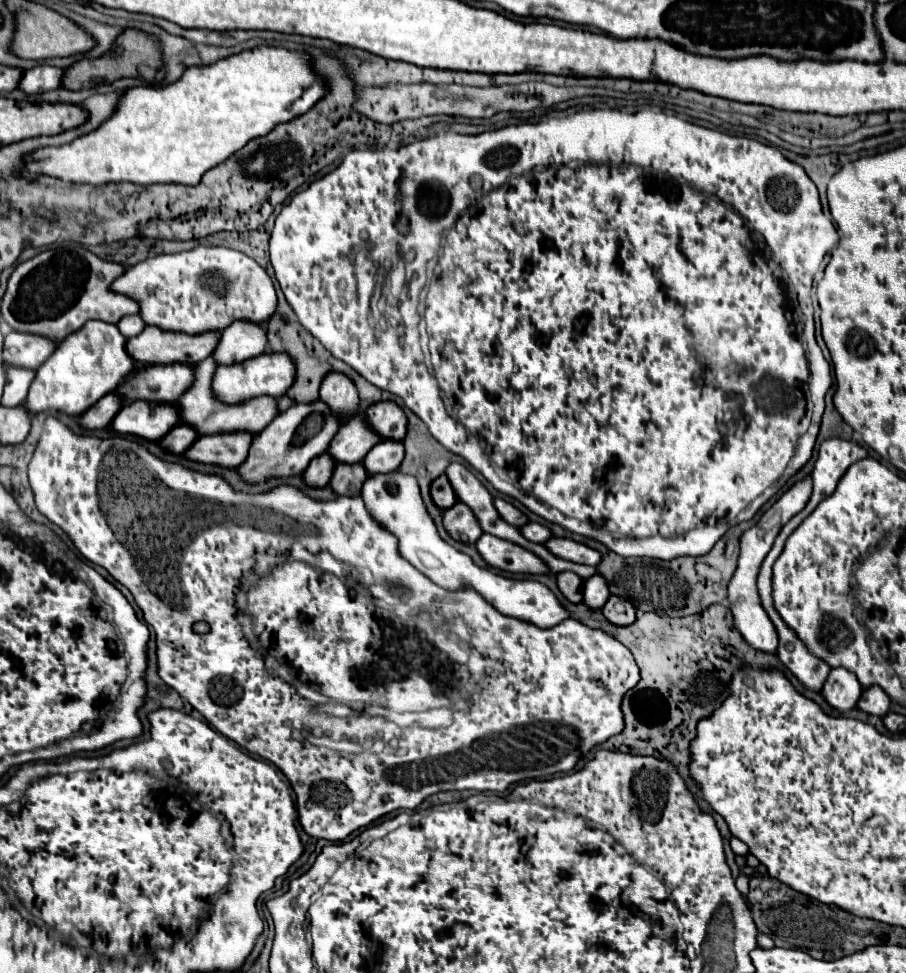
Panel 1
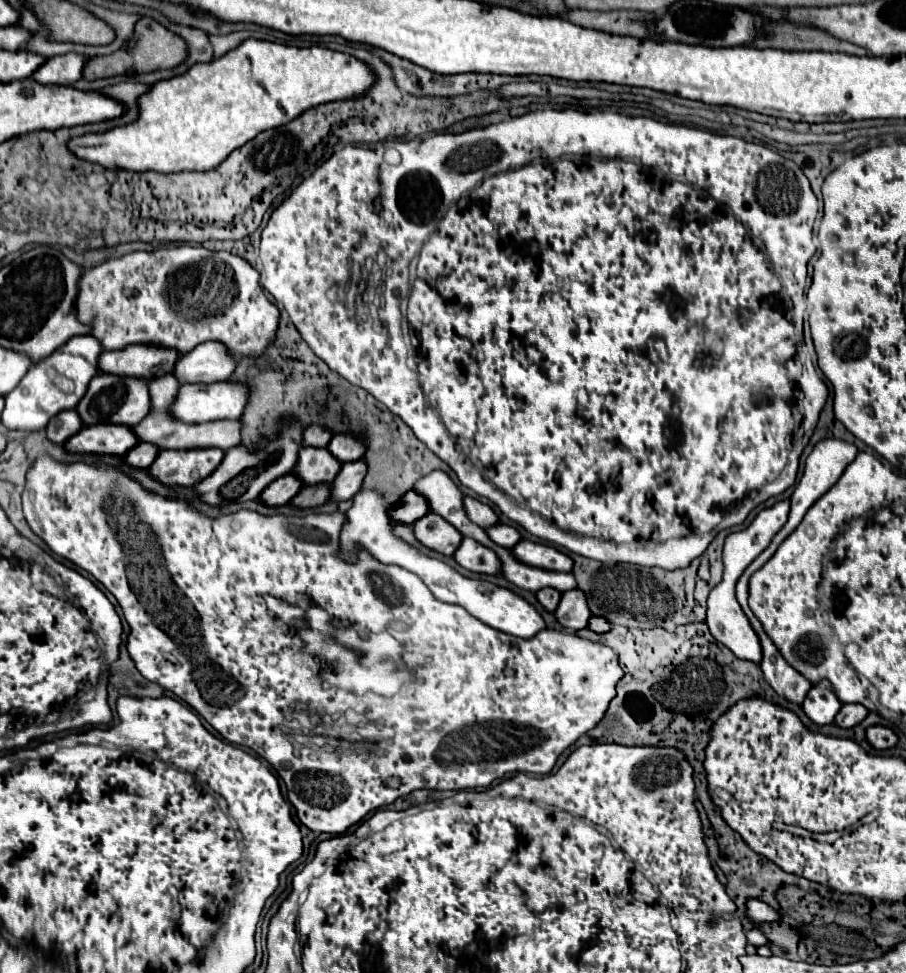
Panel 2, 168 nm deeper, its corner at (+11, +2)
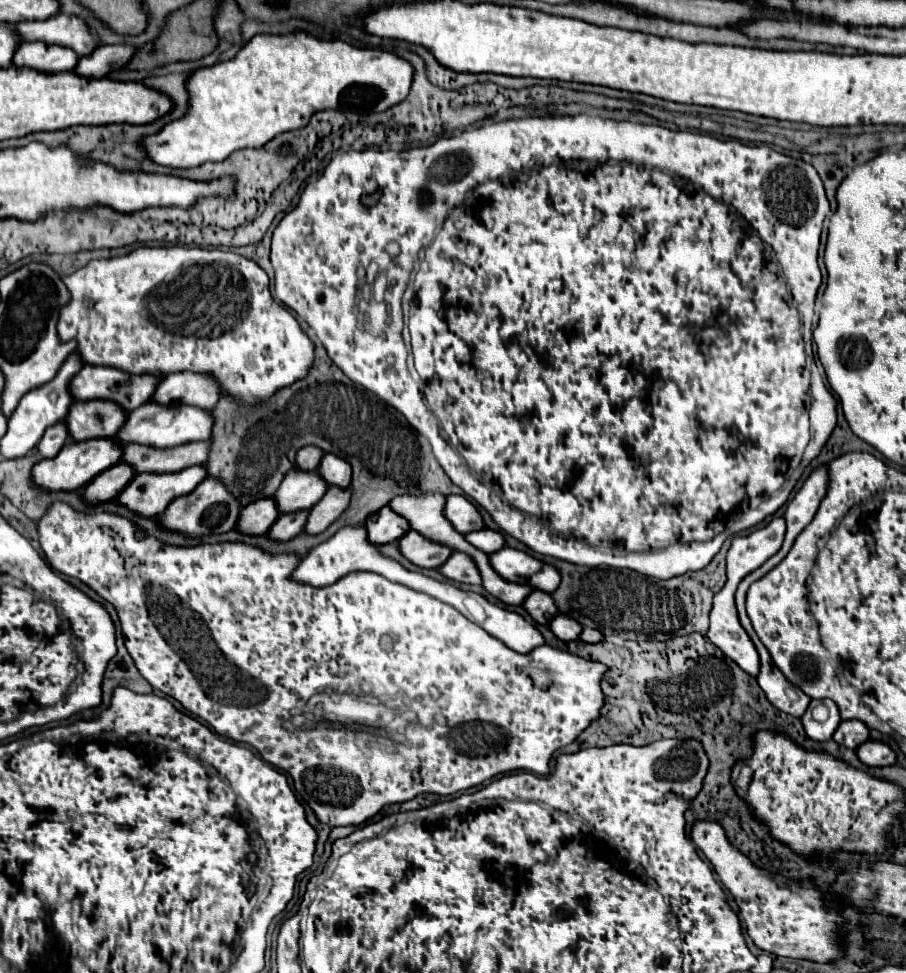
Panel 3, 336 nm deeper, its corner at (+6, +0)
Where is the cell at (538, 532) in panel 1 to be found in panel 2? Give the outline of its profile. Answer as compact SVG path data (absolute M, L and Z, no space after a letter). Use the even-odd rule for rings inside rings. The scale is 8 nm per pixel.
M495 524L495 526L487 528L485 532L487 532L487 536L489 536L495 544L499 544L499 546L503 546L503 548L513 548L513 546L517 544L517 540L521 540L519 532L517 532L513 526Z

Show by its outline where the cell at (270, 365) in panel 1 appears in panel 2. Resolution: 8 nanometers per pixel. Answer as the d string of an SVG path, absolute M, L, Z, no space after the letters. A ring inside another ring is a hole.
M217 382L213 386L181 386L169 414L185 424L213 420L237 420L243 414L247 390L239 382Z

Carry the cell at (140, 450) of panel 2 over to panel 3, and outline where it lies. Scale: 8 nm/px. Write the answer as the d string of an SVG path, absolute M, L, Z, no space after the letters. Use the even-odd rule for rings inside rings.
M118 462L112 468L104 470L102 474L98 474L84 492L84 498L92 504L96 502L106 502L106 500L114 500L120 496L120 492L124 492L124 488L132 482L132 478L136 476L136 470L132 464L126 462Z

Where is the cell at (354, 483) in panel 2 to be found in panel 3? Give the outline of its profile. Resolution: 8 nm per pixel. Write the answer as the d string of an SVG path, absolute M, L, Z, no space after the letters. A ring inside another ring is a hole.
M338 486L328 488L324 498L312 508L312 512L308 516L306 532L310 532L310 534L324 532L348 508L350 498L352 498L350 492L352 492L352 488L338 488Z

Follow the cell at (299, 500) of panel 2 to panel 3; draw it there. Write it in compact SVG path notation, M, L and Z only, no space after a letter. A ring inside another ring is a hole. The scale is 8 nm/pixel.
M308 510L280 514L278 520L274 522L274 526L270 528L270 536L274 540L290 540L292 536L296 536L298 532L304 530L306 522L308 522Z

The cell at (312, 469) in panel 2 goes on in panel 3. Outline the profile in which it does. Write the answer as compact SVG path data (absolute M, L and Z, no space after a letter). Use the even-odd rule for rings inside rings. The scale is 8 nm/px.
M296 466L284 476L278 492L276 504L280 512L294 512L312 508L328 490L328 484L318 470L298 470Z

